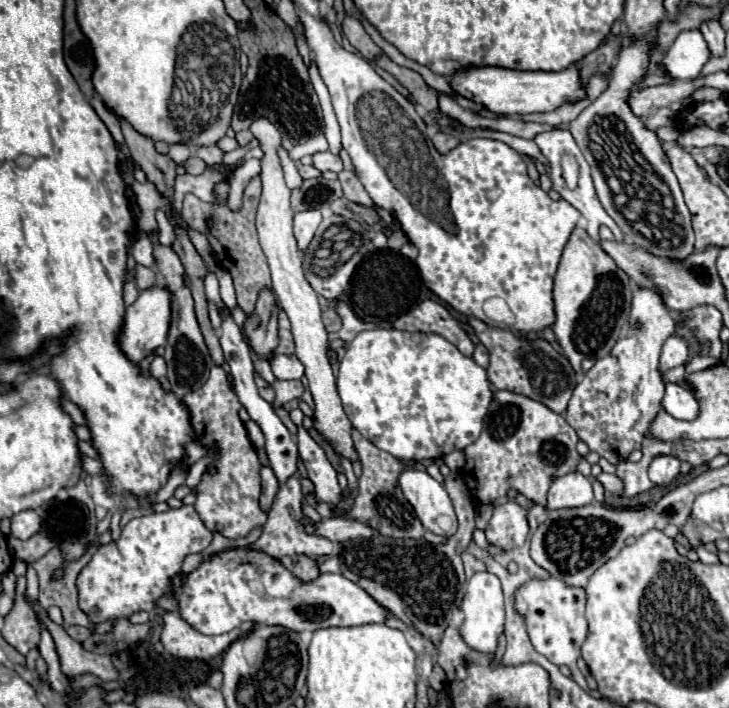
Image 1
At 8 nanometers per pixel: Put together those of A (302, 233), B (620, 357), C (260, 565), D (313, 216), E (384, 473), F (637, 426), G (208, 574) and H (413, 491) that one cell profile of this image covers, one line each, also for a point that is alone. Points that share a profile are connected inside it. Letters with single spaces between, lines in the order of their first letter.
A D
B F
C G
E
H

